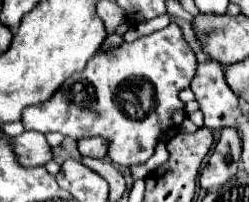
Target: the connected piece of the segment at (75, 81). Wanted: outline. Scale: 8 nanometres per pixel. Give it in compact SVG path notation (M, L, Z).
M169 23L147 37L121 43L113 51L99 51L89 59L89 67L69 77L49 103L27 107L23 125L39 133L59 131L77 141L101 135L109 141L107 155L113 163L125 167L145 163L153 155L159 137L179 127L185 119L183 103L177 93L189 87L195 69L197 57L183 39L181 27Z

